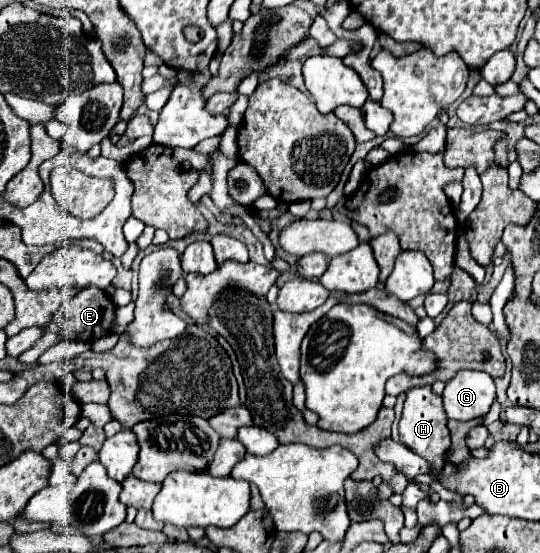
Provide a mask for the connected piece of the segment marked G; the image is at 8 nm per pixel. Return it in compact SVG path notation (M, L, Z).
M458 371L458 375L446 383L442 399L448 419L478 419L490 411L496 399L494 379L484 371Z

